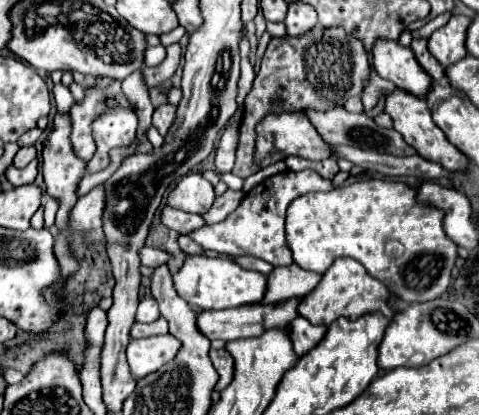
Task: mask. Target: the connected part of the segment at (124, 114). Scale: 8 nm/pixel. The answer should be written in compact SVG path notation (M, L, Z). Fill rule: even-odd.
M107 109L99 119L93 123L93 135L97 143L97 151L93 159L87 163L87 173L97 173L105 169L111 159L109 151L115 147L129 147L135 141L137 119L131 109Z

